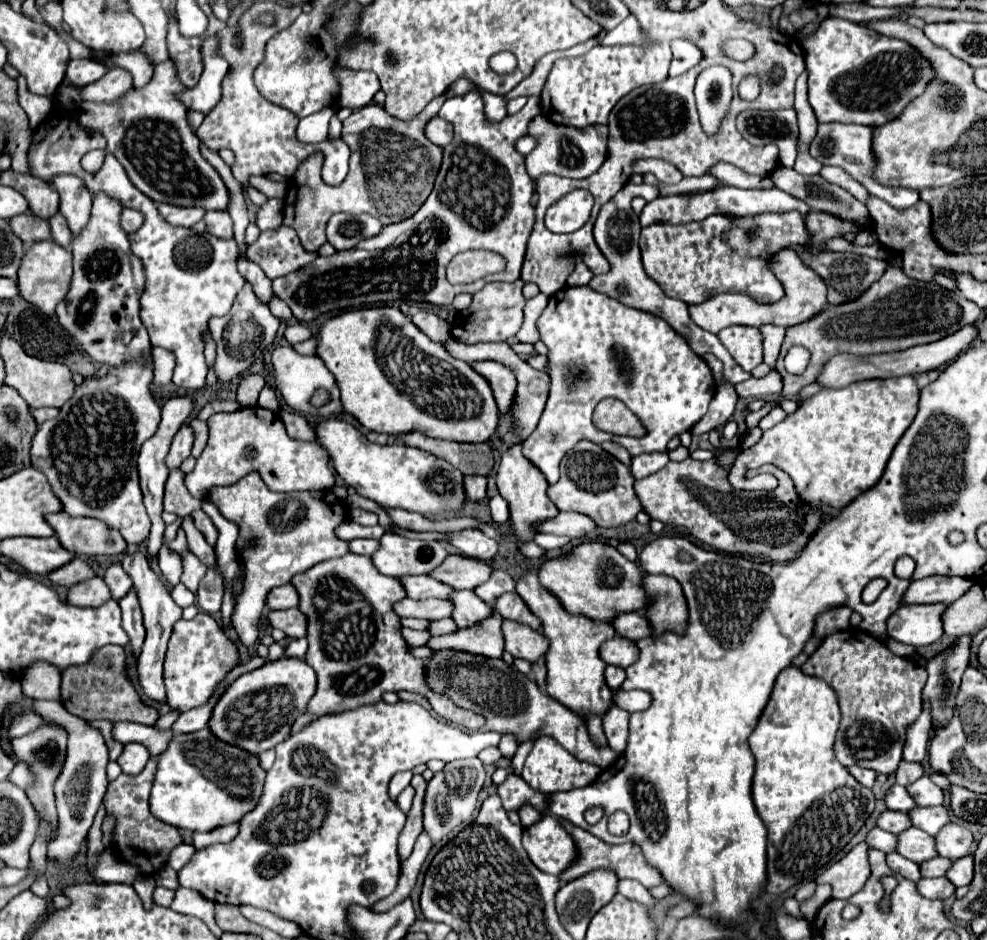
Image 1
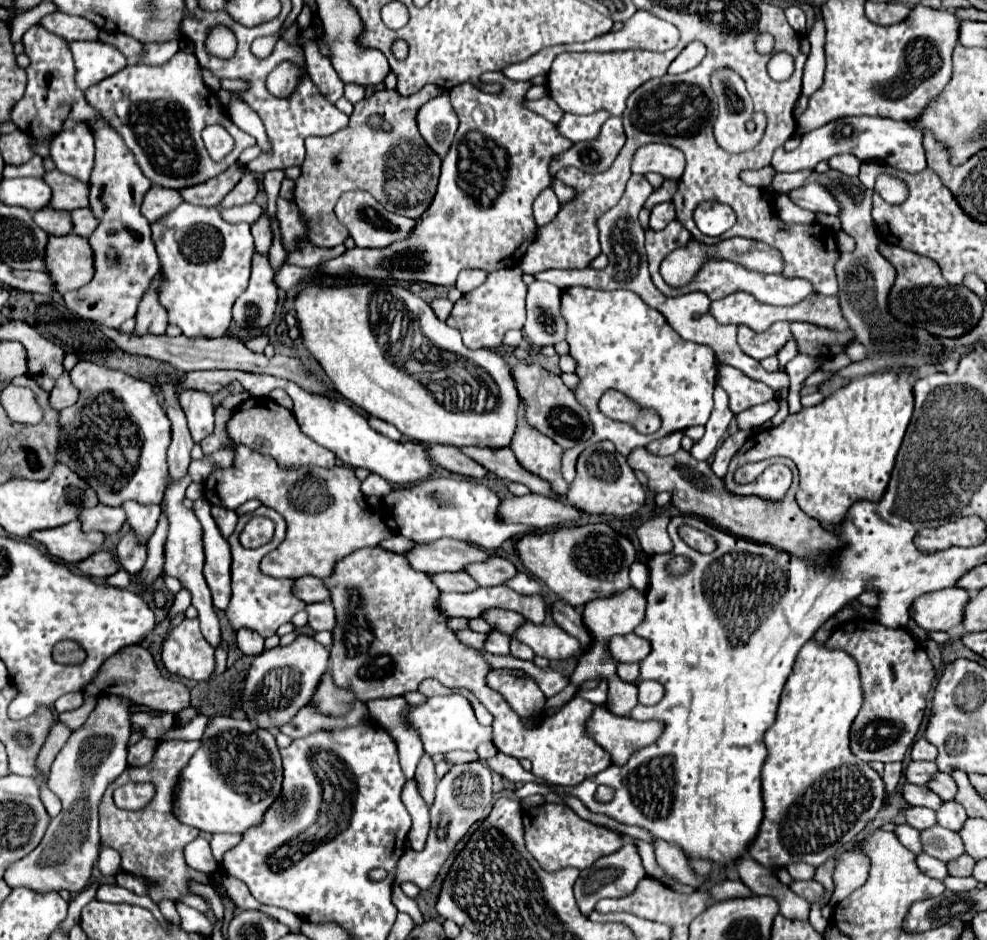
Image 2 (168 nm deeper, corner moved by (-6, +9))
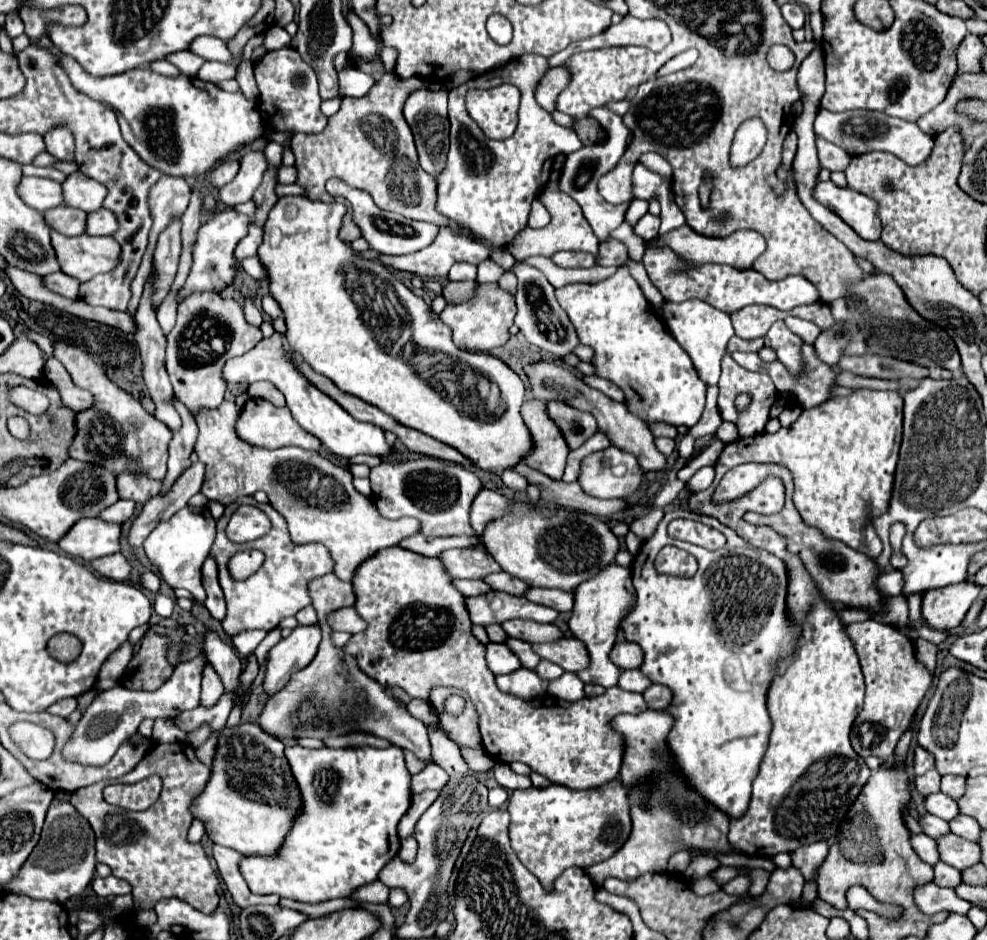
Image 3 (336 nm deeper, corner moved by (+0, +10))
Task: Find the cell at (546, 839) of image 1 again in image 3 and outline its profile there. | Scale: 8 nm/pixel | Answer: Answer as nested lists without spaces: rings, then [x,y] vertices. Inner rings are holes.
[[[613,780],[597,790],[565,790],[565,786],[547,786],[547,788],[529,788],[529,790],[515,790],[509,798],[509,836],[511,846],[519,860],[541,880],[545,888],[551,888],[555,878],[571,868],[587,868],[597,862],[603,862],[611,858],[629,838],[631,834],[631,818],[629,818],[629,806],[625,802],[625,790],[621,790],[621,782]]]

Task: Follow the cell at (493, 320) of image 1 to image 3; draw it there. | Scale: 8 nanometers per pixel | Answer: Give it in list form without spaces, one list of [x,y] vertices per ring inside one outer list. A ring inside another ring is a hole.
[[[497,282],[477,284],[475,296],[461,304],[447,304],[439,318],[453,330],[453,342],[463,350],[489,352],[495,346],[503,346],[509,340],[509,328],[515,318],[515,296],[503,290]]]

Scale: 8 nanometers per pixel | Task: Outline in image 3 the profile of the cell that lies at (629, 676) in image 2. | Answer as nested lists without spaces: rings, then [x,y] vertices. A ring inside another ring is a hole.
[[[625,670],[619,676],[619,686],[623,690],[631,690],[631,692],[643,692],[645,688],[651,686],[651,680],[647,676],[641,674],[641,670]]]

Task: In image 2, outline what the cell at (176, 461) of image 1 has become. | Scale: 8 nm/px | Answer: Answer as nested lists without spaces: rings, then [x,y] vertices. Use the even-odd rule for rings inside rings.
[[[183,389],[181,395],[181,407],[189,421],[189,431],[195,443],[199,443],[203,437],[207,437],[213,431],[215,421],[215,405],[209,393],[195,391],[195,389]]]

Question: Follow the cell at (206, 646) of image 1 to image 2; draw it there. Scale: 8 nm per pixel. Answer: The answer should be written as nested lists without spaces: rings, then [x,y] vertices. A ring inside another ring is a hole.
[[[183,619],[163,643],[163,663],[181,679],[207,681],[215,667],[214,651],[201,635],[199,619]]]

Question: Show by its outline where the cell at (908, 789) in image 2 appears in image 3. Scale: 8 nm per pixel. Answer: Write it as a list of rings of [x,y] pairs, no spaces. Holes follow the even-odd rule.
[[[941,792],[925,796],[925,808],[927,808],[929,814],[935,814],[935,816],[939,816],[943,820],[951,820],[953,816],[959,814],[957,802],[953,798],[941,794]]]

